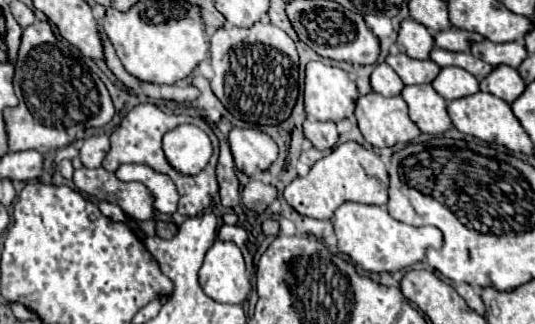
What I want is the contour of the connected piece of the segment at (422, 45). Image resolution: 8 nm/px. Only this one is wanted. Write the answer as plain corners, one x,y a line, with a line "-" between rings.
406,19
400,25
400,33
398,33
396,45
398,45
400,53
404,53
408,57
428,59
430,51
434,49
432,39
434,39
432,33
424,25
420,25
414,19

